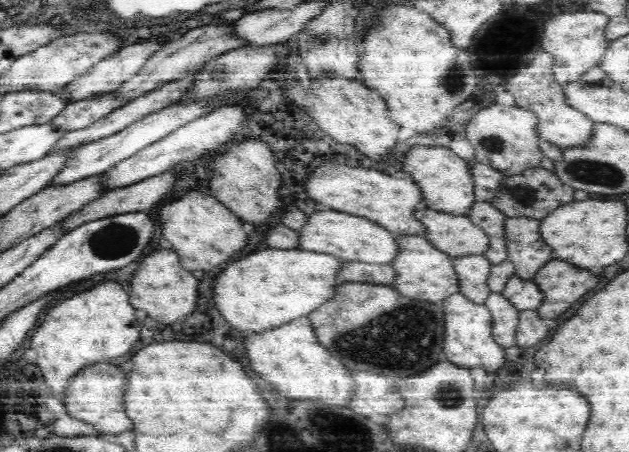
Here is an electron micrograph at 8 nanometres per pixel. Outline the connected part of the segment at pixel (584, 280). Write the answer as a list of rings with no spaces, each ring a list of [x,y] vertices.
[[[557,258],[544,264],[543,268],[540,268],[539,272],[532,278],[536,286],[539,287],[540,294],[542,294],[542,301],[539,308],[536,309],[539,318],[557,318],[559,314],[567,312],[573,306],[573,302],[577,302],[581,296],[591,292],[599,284],[599,278],[595,274],[591,274],[591,272],[593,270],[571,266],[571,263]]]

